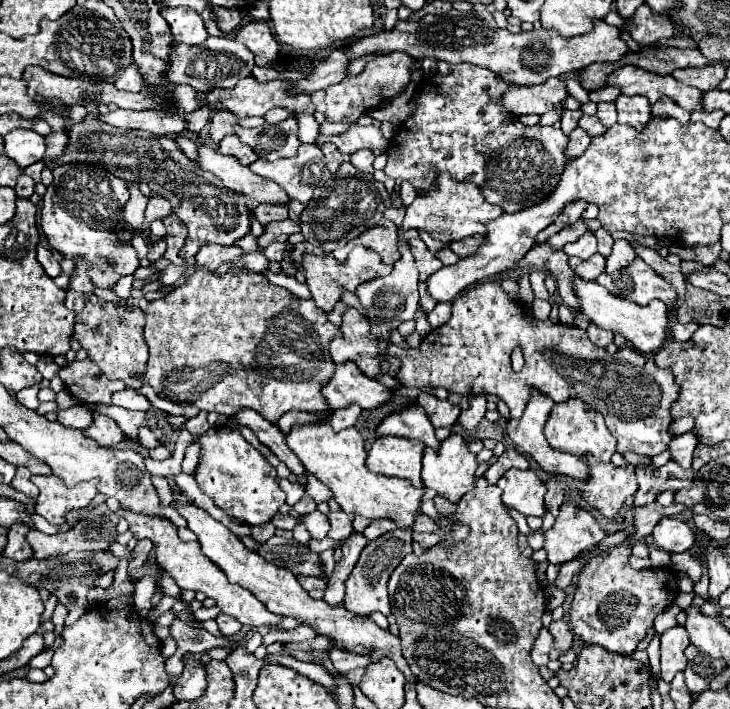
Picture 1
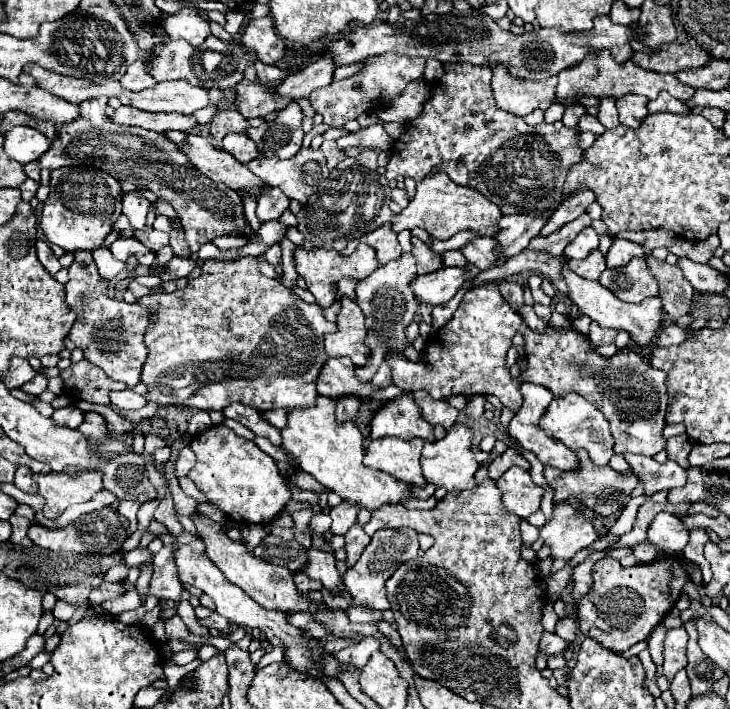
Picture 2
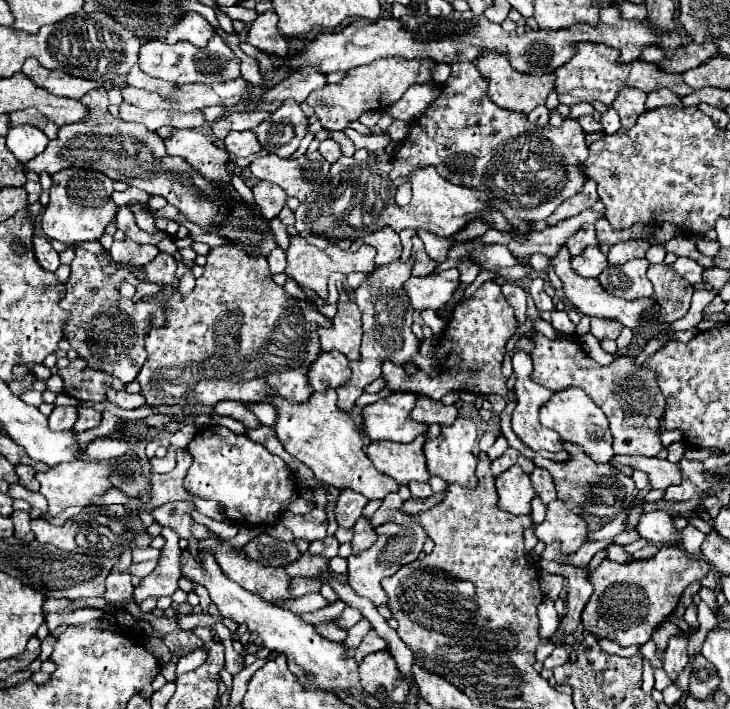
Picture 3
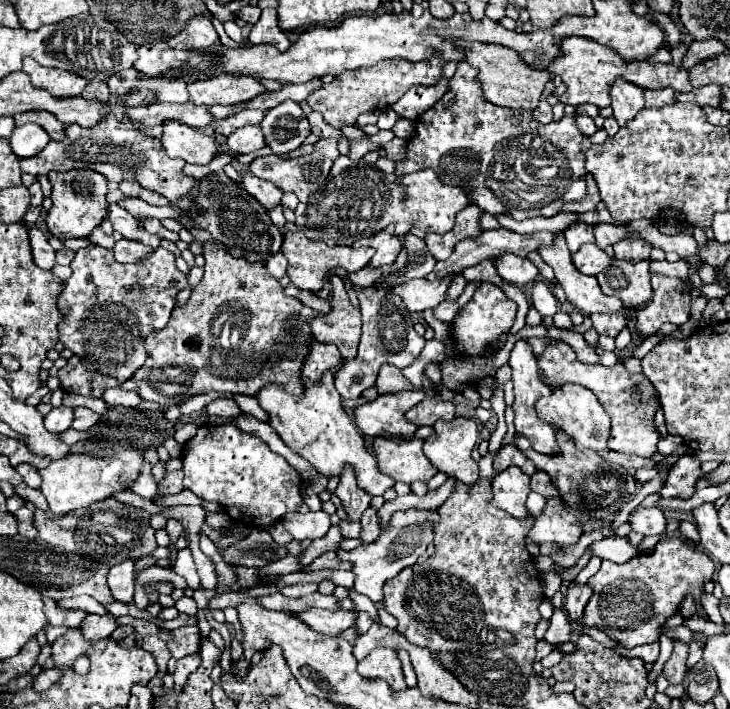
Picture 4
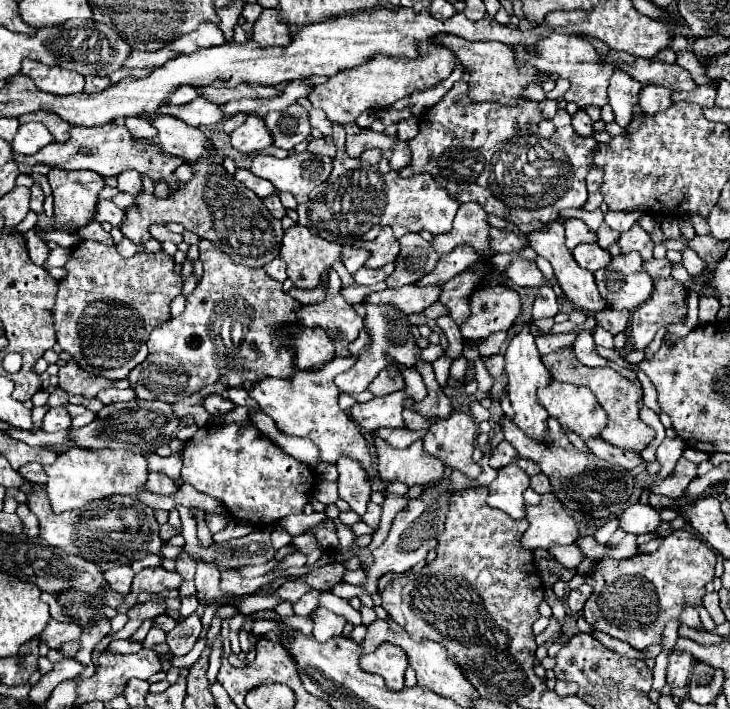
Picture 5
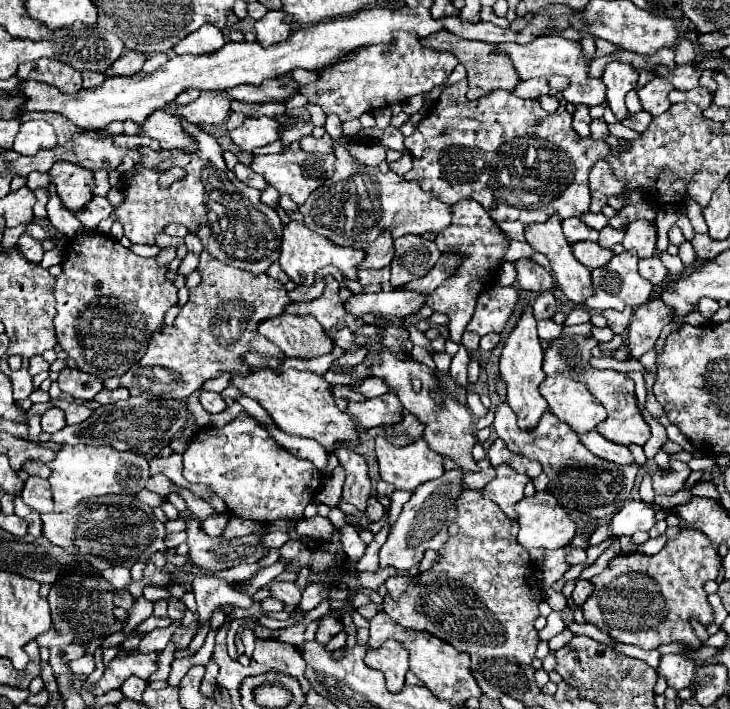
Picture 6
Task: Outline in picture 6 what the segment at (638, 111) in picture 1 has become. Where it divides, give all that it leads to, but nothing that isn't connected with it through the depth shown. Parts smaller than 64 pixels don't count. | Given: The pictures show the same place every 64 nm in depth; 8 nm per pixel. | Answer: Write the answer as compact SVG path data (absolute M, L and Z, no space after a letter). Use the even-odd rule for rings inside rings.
M612 60L604 68L602 82L606 84L606 98L608 98L610 110L614 112L614 116L618 120L624 120L628 114L628 110L624 106L624 96L628 90L632 90L636 86L638 70L628 62Z

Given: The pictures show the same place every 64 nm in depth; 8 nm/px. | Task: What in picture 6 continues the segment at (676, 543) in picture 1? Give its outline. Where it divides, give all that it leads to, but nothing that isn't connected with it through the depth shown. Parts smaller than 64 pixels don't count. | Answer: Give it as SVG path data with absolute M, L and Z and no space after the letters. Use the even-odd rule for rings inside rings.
M630 500L610 520L612 536L632 536L638 530L650 530L654 526L654 508L642 500Z

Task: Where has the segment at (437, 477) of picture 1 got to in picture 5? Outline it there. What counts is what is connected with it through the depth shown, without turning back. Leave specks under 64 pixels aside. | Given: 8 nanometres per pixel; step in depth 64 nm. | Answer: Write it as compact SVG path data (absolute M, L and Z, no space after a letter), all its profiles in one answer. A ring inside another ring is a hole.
M452 410L448 418L428 418L430 428L424 436L424 450L440 458L446 466L462 470L468 478L478 478L482 468L472 460L478 426L472 416Z

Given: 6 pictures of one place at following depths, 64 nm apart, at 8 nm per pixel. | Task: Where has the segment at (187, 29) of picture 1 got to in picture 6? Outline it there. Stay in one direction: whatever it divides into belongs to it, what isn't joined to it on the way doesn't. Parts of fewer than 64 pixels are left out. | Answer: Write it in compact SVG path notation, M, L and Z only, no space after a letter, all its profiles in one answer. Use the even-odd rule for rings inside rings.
M204 24L194 34L188 34L182 42L178 42L174 46L174 52L202 56L202 54L212 54L214 50L220 50L224 42L226 42L224 34L216 26Z

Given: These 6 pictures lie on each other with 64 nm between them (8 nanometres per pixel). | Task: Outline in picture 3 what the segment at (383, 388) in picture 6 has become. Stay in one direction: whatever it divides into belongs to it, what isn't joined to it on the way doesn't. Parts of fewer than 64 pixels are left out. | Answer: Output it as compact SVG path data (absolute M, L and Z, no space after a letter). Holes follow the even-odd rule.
M484 282L468 300L460 302L454 310L452 320L444 336L438 340L438 376L426 376L422 370L416 376L408 376L404 368L394 368L392 362L382 364L382 380L392 392L418 392L434 400L440 400L450 390L468 390L478 394L502 394L506 400L510 392L506 388L506 378L500 372L504 346L508 338L516 332L514 308L506 302L496 282Z

